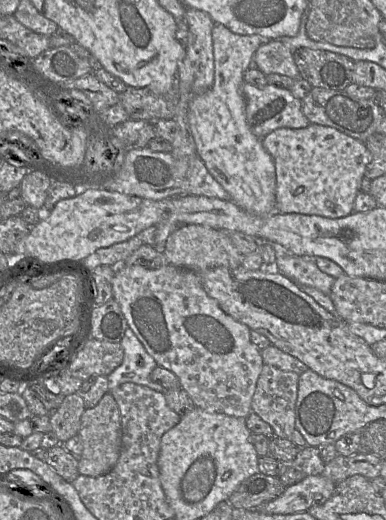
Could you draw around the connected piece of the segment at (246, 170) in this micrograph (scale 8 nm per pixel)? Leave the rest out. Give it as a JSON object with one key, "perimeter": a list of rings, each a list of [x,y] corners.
{"perimeter":[[[214,24],[214,26],[212,28],[213,56],[214,56],[214,82],[213,82],[213,85],[210,89],[208,89],[208,90],[206,90],[202,93],[196,94],[195,96],[192,97],[192,99],[190,100],[190,103],[189,103],[189,110],[188,110],[188,122],[189,122],[190,130],[191,130],[191,133],[193,135],[193,138],[194,138],[194,141],[195,141],[195,144],[196,144],[197,155],[204,162],[204,164],[205,164],[207,170],[209,171],[209,173],[221,184],[221,186],[228,193],[229,199],[231,201],[233,201],[236,205],[241,207],[242,209],[246,210],[247,212],[250,212],[250,213],[256,214],[256,215],[269,215],[269,214],[274,213],[275,210],[276,210],[276,206],[275,206],[275,187],[276,187],[275,164],[274,164],[273,158],[270,156],[270,154],[263,147],[262,139],[257,137],[255,134],[253,134],[253,132],[250,130],[250,128],[247,124],[246,115],[245,115],[245,99],[244,99],[244,96],[242,94],[241,87],[242,87],[242,84],[244,82],[244,79],[243,79],[244,72],[250,67],[250,64],[253,62],[253,56],[254,56],[256,50],[258,49],[258,47],[261,44],[267,42],[268,40],[273,40],[273,39],[268,39],[268,38],[265,38],[261,35],[239,35],[239,34],[235,34],[232,31],[230,31],[226,26],[224,26],[222,24]]]}

